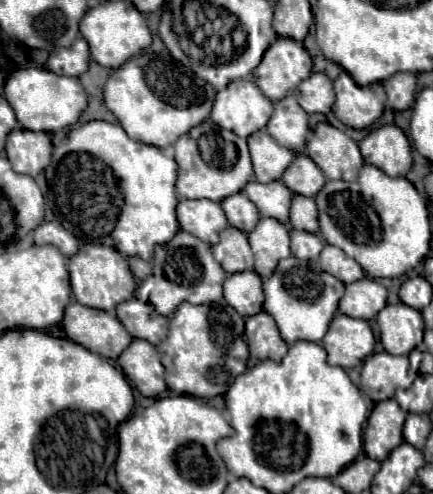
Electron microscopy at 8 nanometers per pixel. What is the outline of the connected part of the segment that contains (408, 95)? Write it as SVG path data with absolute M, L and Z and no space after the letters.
M397 72L389 80L383 82L387 92L387 104L393 110L407 110L415 102L415 80L417 76L411 72Z

